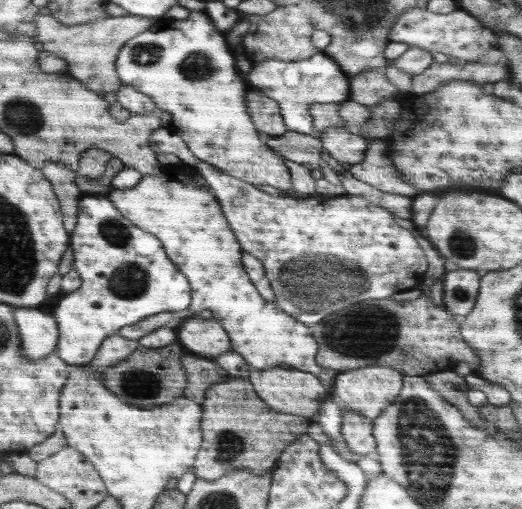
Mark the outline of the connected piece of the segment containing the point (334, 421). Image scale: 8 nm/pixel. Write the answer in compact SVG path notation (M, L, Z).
M329 394L328 399L322 403L319 411L314 416L314 421L322 427L322 431L330 437L331 448L338 453L338 456L350 463L356 463L359 457L349 450L345 439L341 434L342 412L340 406L334 403L334 397Z

